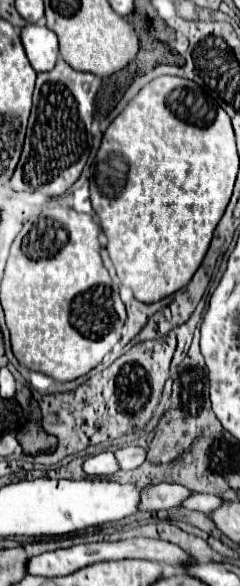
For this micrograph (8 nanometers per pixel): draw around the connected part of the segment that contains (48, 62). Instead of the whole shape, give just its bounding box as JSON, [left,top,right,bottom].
[22,24,58,72]

